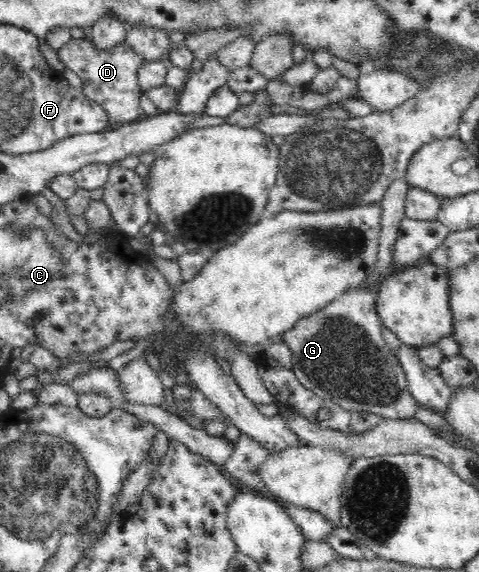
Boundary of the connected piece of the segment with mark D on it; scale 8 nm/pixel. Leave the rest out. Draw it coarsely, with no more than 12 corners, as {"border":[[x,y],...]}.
{"border":[[84,38],[58,51],[111,127],[144,117],[138,70],[123,42],[101,52]]}

